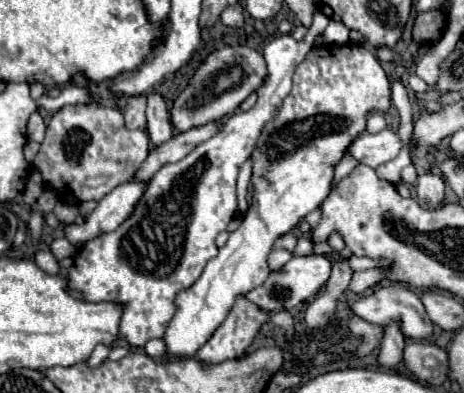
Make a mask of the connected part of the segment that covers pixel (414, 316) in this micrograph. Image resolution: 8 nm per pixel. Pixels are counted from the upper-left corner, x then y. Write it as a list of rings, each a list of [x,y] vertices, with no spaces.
[[[381,285],[379,289],[375,289],[371,295],[361,297],[355,305],[351,305],[351,311],[359,317],[363,317],[369,323],[379,323],[379,325],[387,325],[387,323],[397,323],[401,333],[407,339],[427,339],[433,335],[433,323],[427,317],[427,311],[421,303],[421,299],[417,297],[417,293],[413,293],[411,289],[403,287],[403,285]]]

